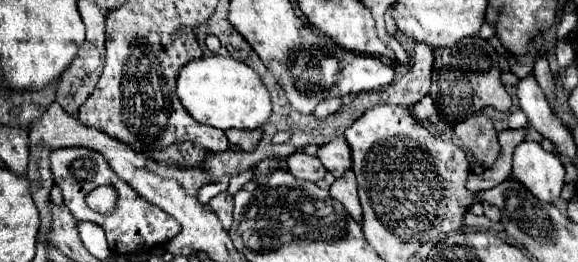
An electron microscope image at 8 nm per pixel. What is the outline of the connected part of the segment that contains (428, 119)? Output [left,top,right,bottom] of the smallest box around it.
[414,96,444,132]

